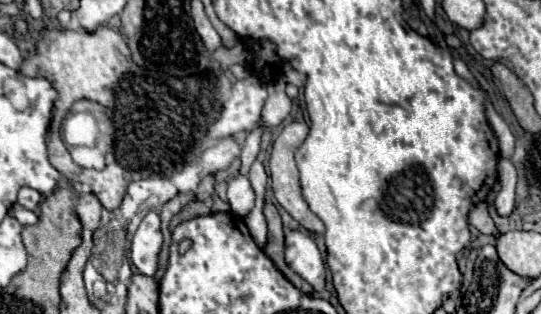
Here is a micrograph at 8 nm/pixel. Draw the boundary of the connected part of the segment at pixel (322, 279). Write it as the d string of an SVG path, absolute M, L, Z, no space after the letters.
M298 230L286 232L286 242L284 242L284 260L286 264L302 276L316 292L322 292L326 286L326 270L324 270L324 260L320 256L320 250L316 242Z

